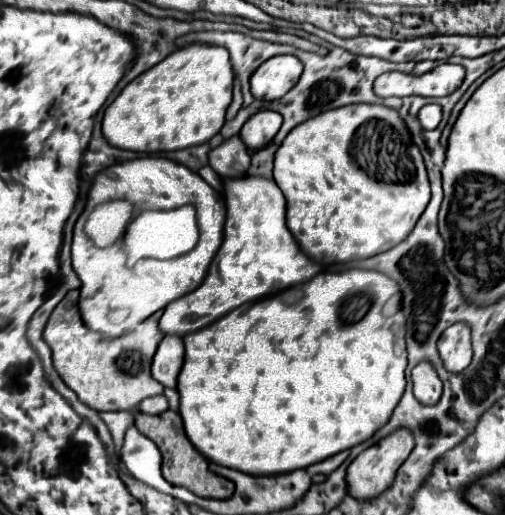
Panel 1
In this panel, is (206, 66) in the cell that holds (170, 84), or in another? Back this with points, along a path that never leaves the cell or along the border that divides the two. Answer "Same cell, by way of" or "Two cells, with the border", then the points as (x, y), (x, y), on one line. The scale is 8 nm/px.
Same cell, by way of (179, 78)

